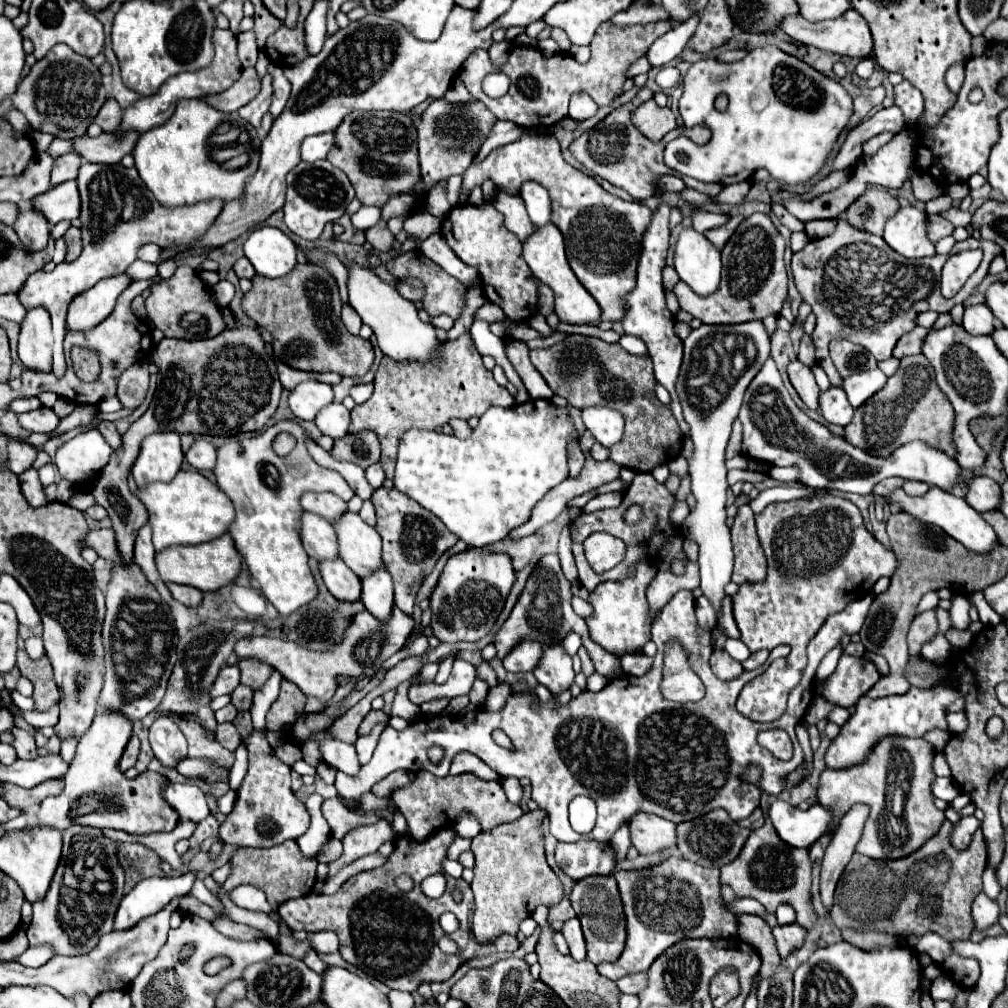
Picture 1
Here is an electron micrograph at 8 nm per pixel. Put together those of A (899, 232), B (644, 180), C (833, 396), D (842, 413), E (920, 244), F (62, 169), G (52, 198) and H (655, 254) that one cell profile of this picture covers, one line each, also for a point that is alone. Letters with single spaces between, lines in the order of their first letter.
A E
B
C D
F
G
H

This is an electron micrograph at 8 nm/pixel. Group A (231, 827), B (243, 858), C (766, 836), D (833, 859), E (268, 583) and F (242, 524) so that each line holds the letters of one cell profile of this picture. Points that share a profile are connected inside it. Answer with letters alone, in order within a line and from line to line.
A
B
C
D
E F

